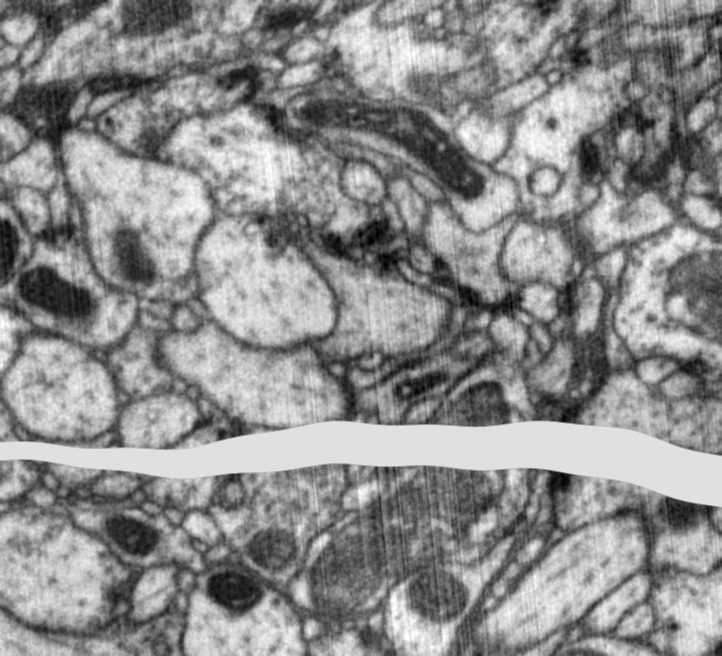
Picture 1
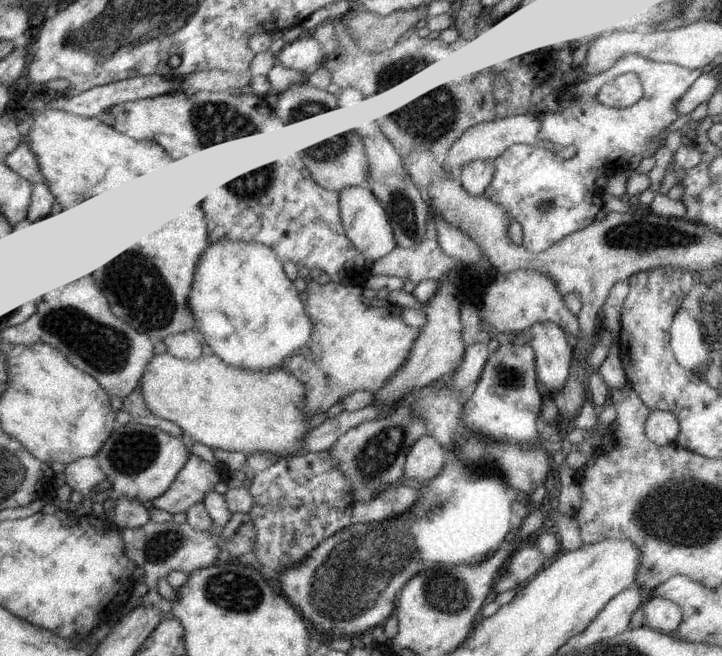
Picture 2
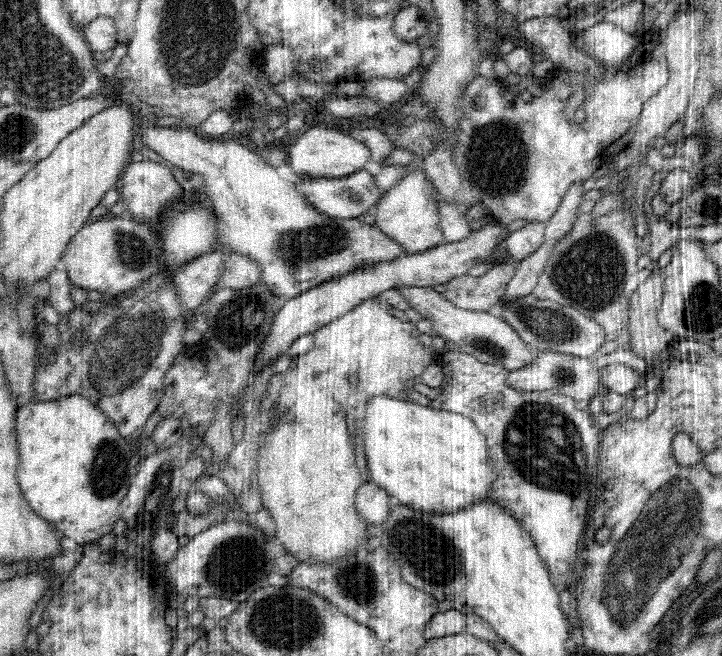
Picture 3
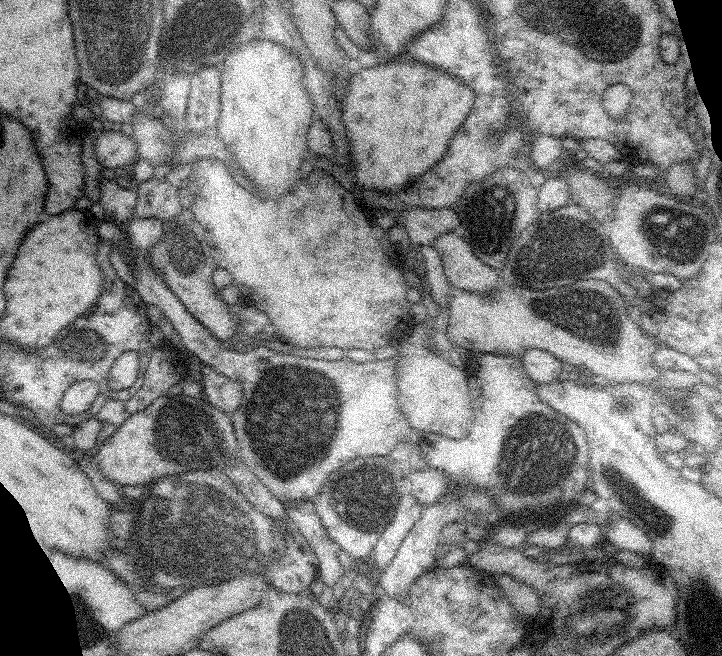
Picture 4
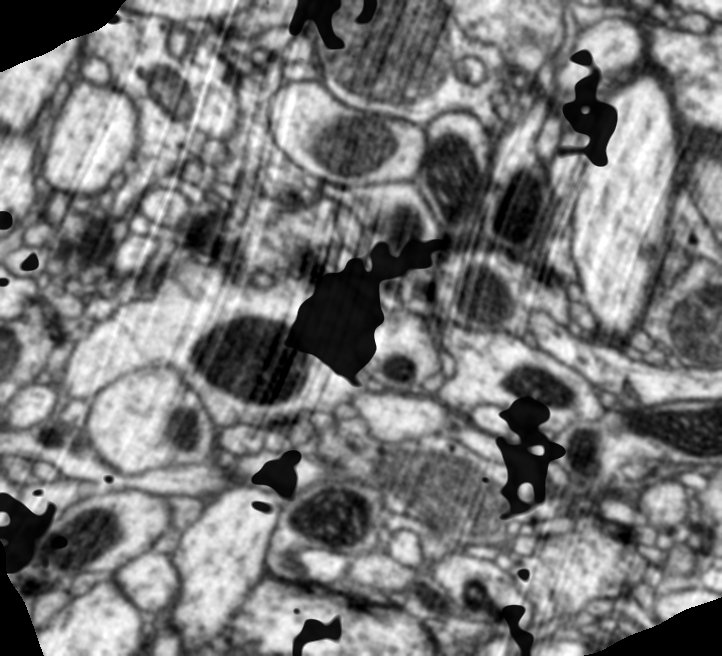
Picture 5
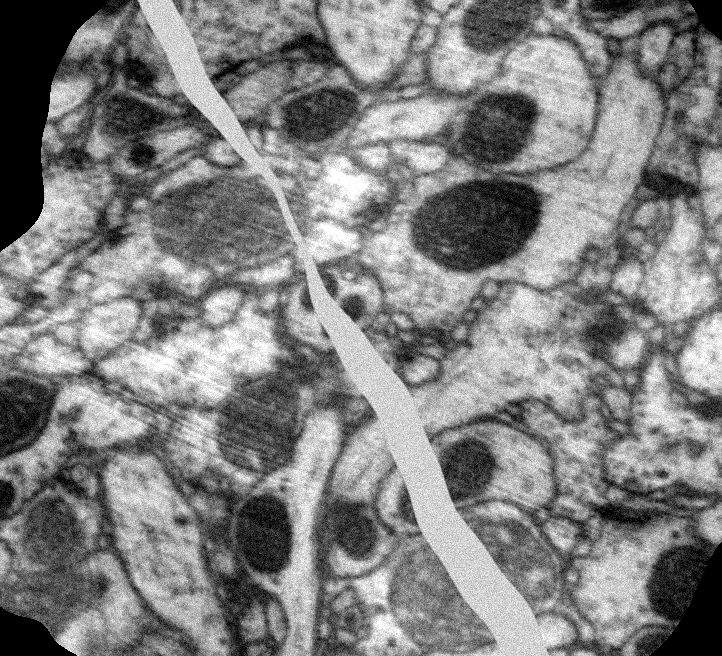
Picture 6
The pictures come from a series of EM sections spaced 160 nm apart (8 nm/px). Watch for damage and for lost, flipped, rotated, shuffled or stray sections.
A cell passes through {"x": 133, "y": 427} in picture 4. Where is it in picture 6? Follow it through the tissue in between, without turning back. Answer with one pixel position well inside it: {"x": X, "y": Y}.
{"x": 495, "y": 459}

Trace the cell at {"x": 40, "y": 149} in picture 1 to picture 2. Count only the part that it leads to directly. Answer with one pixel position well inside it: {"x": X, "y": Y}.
{"x": 21, "y": 161}

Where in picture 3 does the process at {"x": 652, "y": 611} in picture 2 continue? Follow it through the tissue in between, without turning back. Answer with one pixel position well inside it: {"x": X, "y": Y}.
{"x": 100, "y": 34}

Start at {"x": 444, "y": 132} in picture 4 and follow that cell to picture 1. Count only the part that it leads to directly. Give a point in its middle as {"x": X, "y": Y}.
{"x": 265, "y": 289}

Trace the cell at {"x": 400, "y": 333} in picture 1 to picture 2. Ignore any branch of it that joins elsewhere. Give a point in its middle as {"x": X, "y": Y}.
{"x": 354, "y": 347}

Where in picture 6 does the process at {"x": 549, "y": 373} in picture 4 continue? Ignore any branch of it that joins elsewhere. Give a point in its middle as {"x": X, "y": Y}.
{"x": 217, "y": 307}

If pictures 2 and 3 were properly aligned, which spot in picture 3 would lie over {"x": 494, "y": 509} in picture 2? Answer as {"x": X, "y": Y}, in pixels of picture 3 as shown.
{"x": 206, "y": 202}

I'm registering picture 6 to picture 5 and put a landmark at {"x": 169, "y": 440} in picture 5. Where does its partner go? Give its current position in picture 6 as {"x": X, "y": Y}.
{"x": 500, "y": 120}

